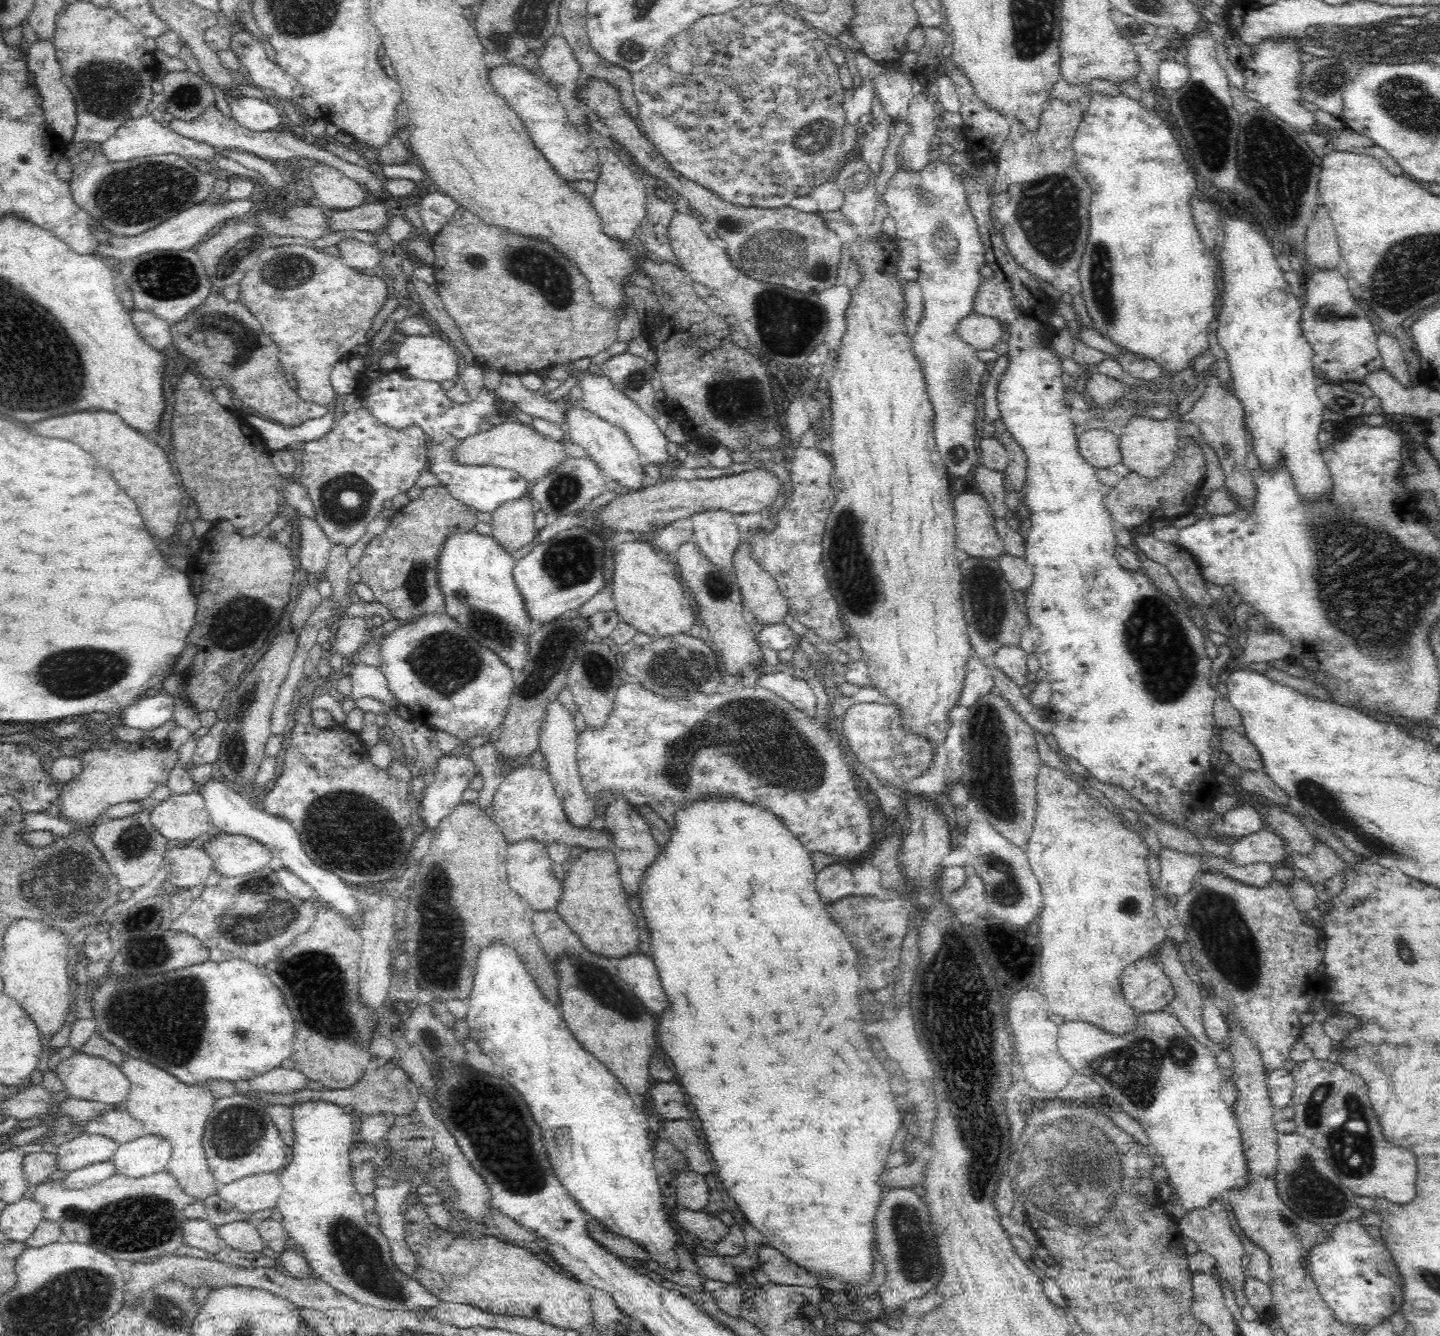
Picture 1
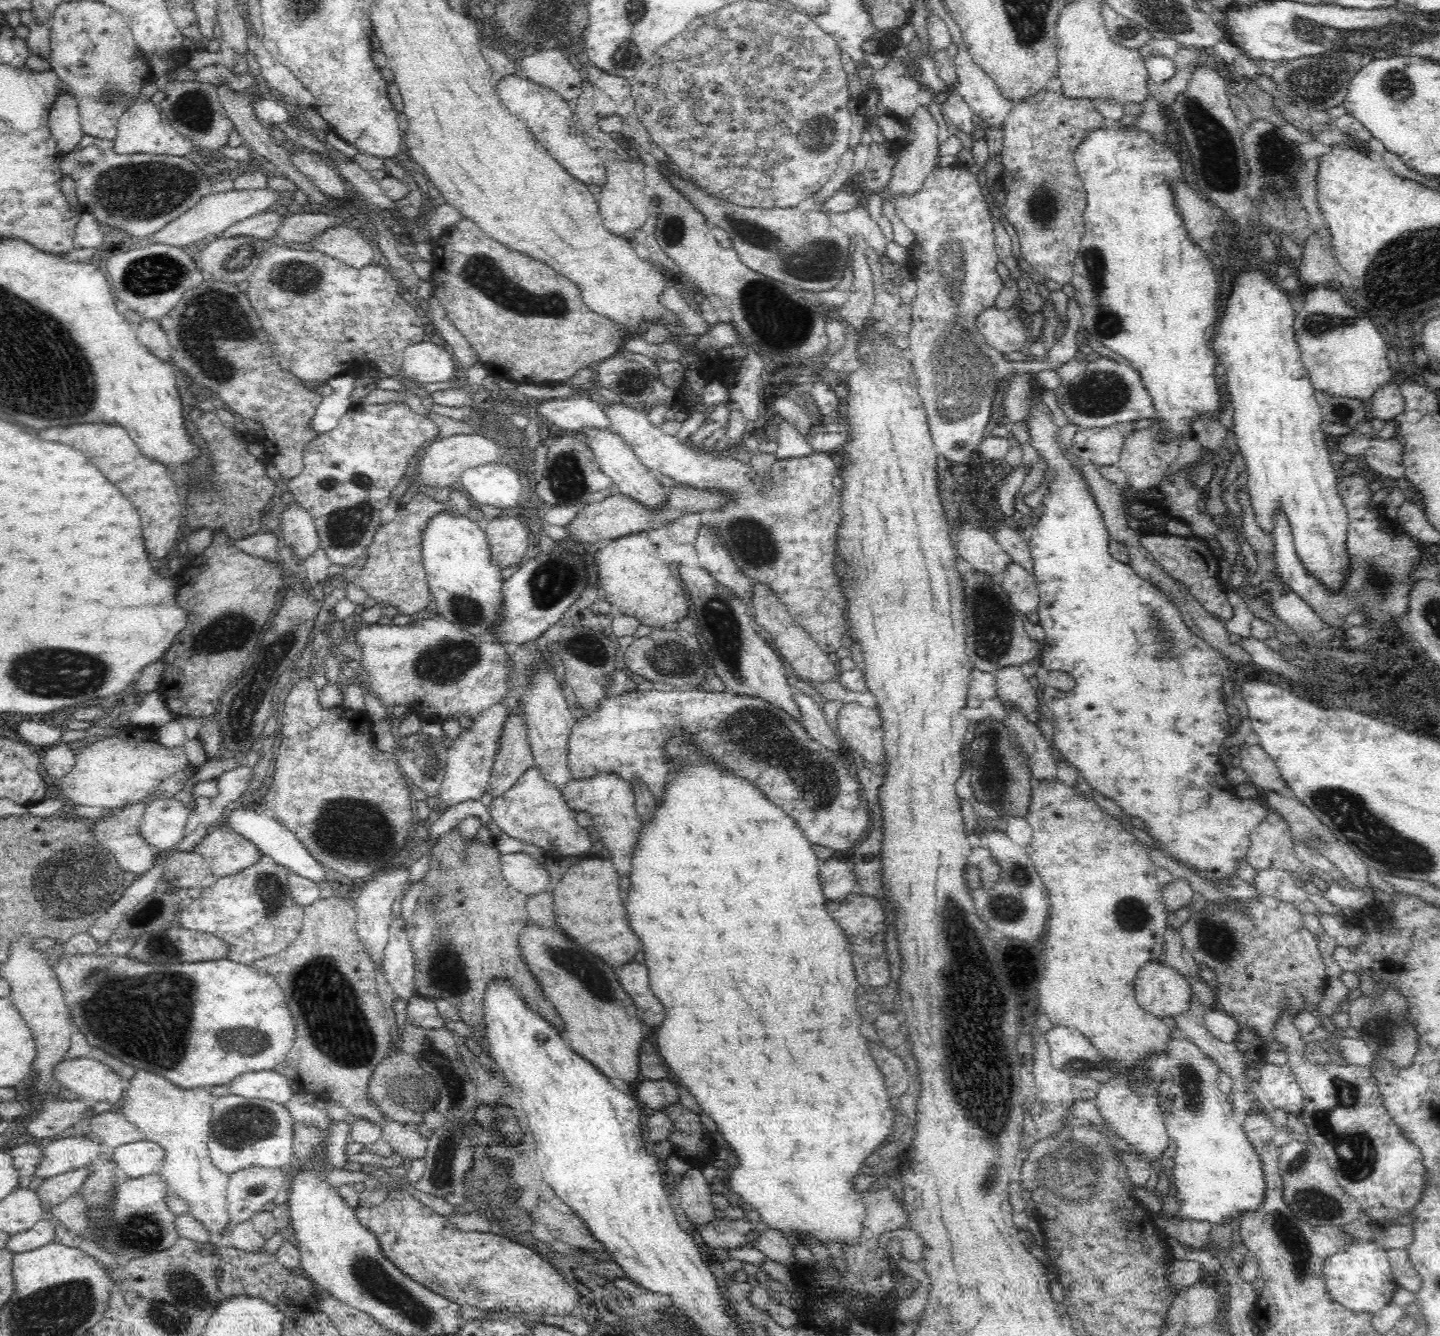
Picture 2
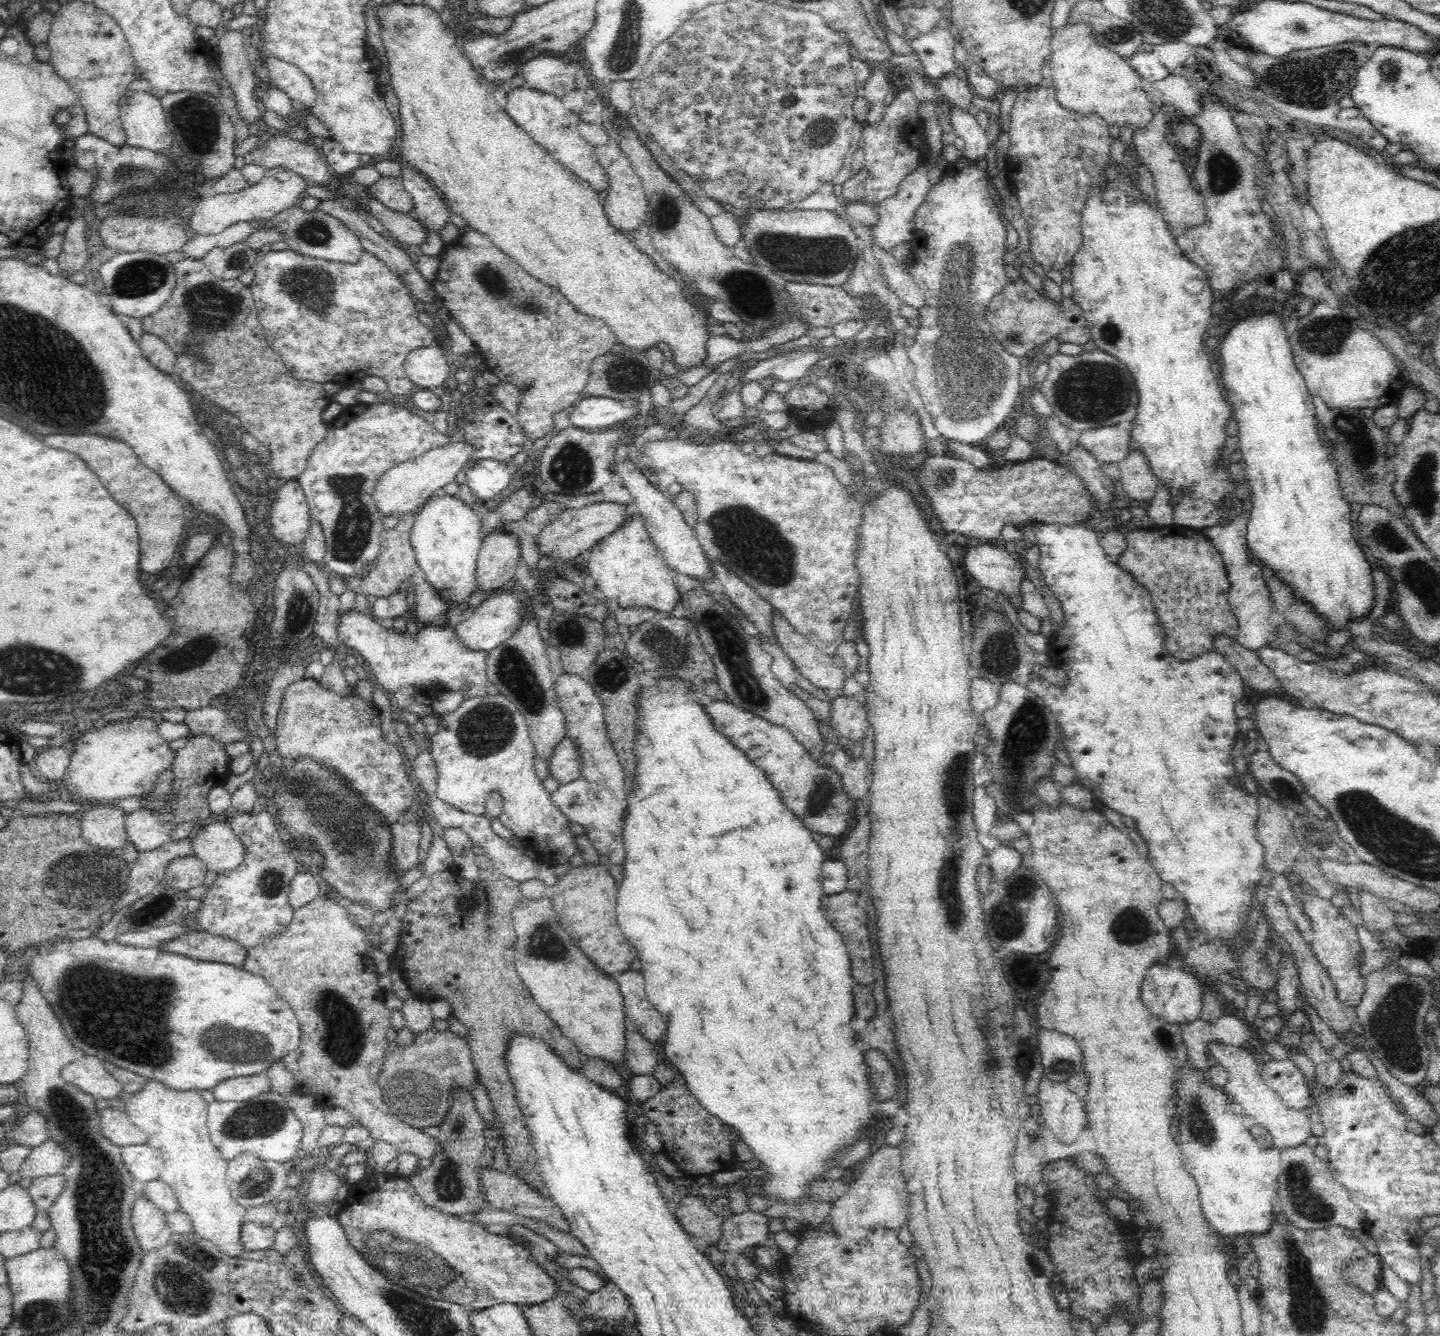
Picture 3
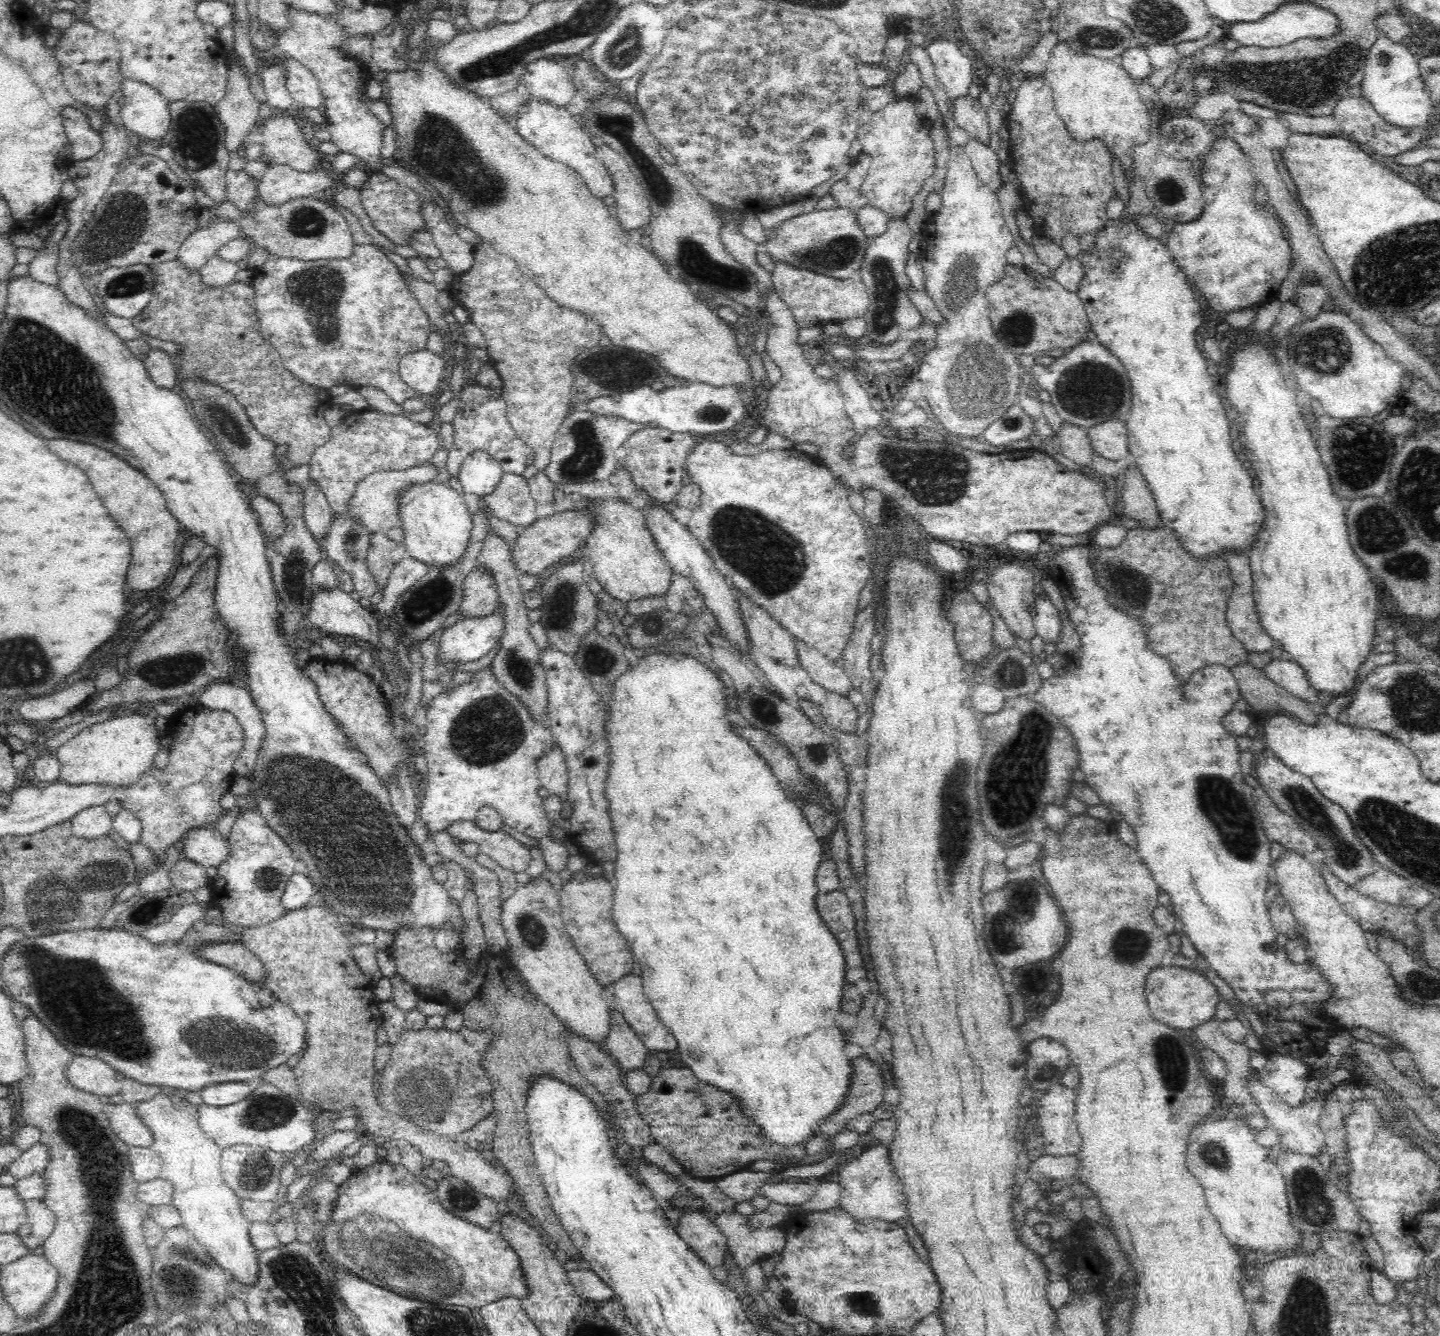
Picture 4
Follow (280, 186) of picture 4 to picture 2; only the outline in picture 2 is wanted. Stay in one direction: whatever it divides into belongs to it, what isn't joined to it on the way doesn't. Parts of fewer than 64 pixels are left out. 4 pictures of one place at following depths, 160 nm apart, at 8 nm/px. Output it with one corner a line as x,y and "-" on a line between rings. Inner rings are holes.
250,189
250,190
234,190
221,193
210,193
208,196
200,199
200,202
187,210
179,218
173,222
166,224
161,230
152,234
148,238
139,241
139,245
151,244
166,244
184,249
187,245
197,244
208,235
219,235
224,233
230,226
241,222
241,220
248,219
250,216
268,210
270,206
274,205
276,200
280,198
277,191
268,189

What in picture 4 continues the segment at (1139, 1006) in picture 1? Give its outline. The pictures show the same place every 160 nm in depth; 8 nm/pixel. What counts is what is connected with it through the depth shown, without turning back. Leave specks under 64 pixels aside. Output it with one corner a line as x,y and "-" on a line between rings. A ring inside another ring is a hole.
1158,967
1152,970
1145,983
1147,1005
1158,1023
1172,1028
1192,1028
1210,1020
1216,1012
1219,993
1202,974
1184,967

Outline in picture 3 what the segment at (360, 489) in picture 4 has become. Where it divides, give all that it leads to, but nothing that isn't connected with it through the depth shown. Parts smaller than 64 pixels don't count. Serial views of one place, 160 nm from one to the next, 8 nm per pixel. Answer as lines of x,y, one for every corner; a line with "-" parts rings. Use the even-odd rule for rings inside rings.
455,437
444,446
434,446
416,458
397,464
387,470
377,482
374,502
378,510
384,514
398,517
418,509
450,482
454,482
456,474
473,458
475,448
465,440

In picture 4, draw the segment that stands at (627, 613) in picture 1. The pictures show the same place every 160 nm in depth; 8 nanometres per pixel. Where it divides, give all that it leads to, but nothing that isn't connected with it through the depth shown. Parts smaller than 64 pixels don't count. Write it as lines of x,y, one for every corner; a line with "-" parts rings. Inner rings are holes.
607,500
588,509
595,514
595,527
584,542
585,559
592,565
593,577
603,590
626,603
641,598
665,597
674,572
669,570
646,529
642,510
627,500

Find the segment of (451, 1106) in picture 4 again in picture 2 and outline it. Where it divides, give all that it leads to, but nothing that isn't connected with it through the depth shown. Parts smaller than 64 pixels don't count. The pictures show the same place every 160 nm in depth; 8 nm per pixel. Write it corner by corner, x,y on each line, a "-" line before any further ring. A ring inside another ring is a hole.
397,1051
384,1057
373,1070
366,1093
368,1099
378,1107
382,1117
412,1127
421,1123
422,1116
438,1099
438,1088
414,1057

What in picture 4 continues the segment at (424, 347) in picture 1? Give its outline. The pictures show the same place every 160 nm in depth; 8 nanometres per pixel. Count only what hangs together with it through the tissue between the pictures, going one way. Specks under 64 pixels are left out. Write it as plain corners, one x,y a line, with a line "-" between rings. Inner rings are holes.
427,349
411,352
399,363
402,380
418,394
436,395
443,387
444,370
445,360

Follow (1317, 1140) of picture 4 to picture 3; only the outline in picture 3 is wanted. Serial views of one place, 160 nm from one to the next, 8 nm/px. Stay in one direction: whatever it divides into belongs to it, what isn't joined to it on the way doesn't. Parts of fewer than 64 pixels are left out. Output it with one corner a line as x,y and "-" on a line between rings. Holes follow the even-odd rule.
1208,1042
1206,1048
1211,1062
1225,1068
1228,1081
1222,1090
1230,1098
1240,1115
1252,1116
1256,1125
1263,1126
1266,1130
1269,1130
1273,1138
1274,1147
1278,1150
1288,1148
1288,1146
1294,1147
1298,1146
1298,1144
1304,1144
1304,1140
1311,1134
1308,1122
1310,1111
1291,1109
1280,1100
1278,1094
1272,1091
1262,1080
1254,1053
1249,1051
1247,1046
1237,1047

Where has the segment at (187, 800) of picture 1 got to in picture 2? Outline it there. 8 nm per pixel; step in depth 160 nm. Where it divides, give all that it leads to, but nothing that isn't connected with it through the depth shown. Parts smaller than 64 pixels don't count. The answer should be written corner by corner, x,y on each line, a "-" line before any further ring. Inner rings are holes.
178,799
150,802
139,822
140,834
158,852
166,852
182,840
190,811

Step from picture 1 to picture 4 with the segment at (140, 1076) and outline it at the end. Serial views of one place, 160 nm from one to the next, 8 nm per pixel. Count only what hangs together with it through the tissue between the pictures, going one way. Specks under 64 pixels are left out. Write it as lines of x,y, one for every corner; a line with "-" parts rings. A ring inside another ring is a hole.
158,1092
158,1094
154,1095
150,1099
146,1099
145,1101
140,1101
134,1104
134,1109
136,1109
136,1114
140,1119
142,1119
142,1123
148,1127
150,1133
152,1133
153,1142
151,1144
151,1149
156,1151
162,1159
161,1171
159,1174
160,1179
167,1180
170,1182
173,1187
173,1207
175,1207
182,1218
183,1227
188,1230
194,1239
202,1246
204,1249
210,1254
210,1257
220,1265
229,1275
229,1277
233,1276
233,1278
237,1278
241,1283
250,1284
250,1282
254,1282
254,1278
258,1278
258,1256
257,1251
252,1246
250,1238
249,1238
249,1227
250,1222
246,1221
245,1215
242,1213
242,1201
237,1197
237,1195
226,1185
224,1179
221,1174
221,1156
222,1149
202,1130
202,1127
199,1125
199,1107
195,1104
188,1101
187,1098
182,1098
185,1096
185,1093
182,1092
181,1097
178,1094
172,1094
172,1096
168,1096
168,1094
164,1094

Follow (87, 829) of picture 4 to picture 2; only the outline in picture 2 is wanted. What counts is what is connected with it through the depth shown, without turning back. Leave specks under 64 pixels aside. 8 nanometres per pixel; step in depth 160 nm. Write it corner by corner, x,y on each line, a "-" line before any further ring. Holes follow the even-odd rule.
148,802
134,803
122,808
112,818
97,820
90,824
92,833
103,848
111,852
116,862
124,872
131,872
135,877
142,876
150,870
157,862
158,850
146,842
139,831
139,822
145,813

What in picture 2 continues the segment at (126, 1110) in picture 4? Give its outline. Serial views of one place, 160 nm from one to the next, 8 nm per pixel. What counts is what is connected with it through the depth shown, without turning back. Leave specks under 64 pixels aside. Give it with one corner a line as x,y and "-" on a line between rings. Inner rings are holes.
119,1108
103,1111
89,1122
91,1134
112,1149
145,1139
145,1134
124,1116

